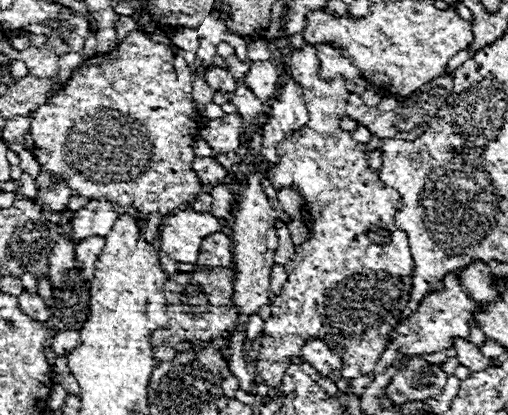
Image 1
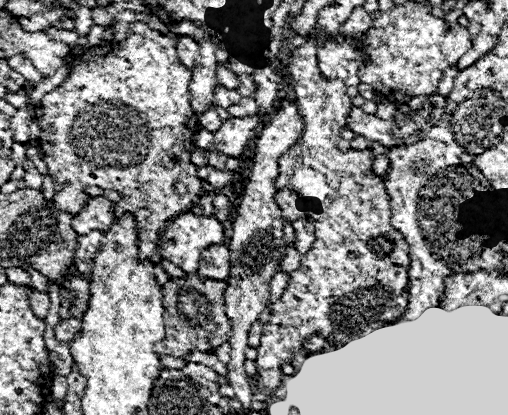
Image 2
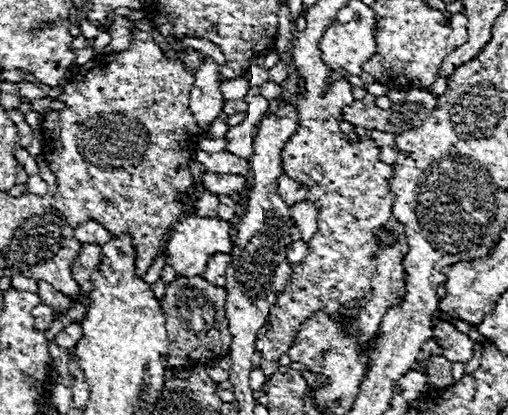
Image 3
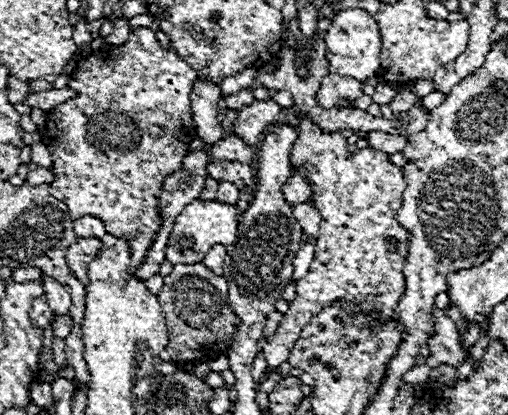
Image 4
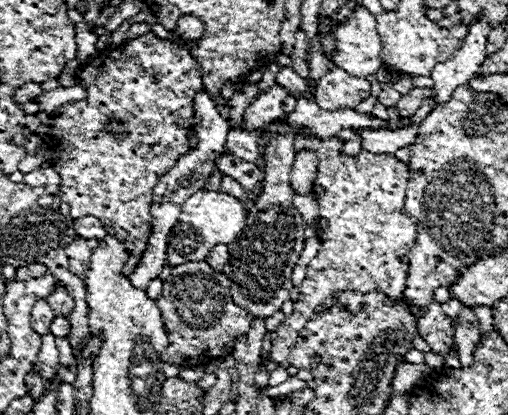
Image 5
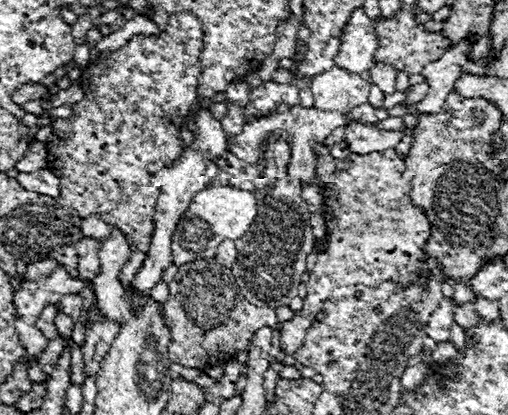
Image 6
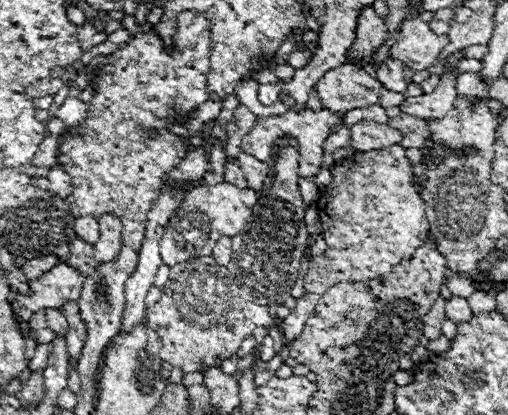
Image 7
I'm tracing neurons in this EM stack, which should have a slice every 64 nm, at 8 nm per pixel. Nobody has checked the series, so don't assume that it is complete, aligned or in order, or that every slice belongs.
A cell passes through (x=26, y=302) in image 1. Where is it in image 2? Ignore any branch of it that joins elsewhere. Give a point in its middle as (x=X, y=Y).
(x=40, y=302)

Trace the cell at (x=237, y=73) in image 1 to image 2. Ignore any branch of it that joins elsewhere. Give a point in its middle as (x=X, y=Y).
(x=247, y=87)

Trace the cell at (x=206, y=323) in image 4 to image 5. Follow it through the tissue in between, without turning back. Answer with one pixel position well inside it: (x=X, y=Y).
(x=202, y=328)

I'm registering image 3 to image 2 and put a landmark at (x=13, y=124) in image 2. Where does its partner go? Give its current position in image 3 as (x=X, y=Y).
(x=15, y=132)

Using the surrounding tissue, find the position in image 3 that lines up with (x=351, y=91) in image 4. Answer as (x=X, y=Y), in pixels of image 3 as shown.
(x=349, y=83)

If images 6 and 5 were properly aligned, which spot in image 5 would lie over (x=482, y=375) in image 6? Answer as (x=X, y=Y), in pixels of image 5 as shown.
(x=476, y=376)

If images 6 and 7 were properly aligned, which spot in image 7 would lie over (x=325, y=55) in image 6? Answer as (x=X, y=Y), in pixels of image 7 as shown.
(x=331, y=54)

